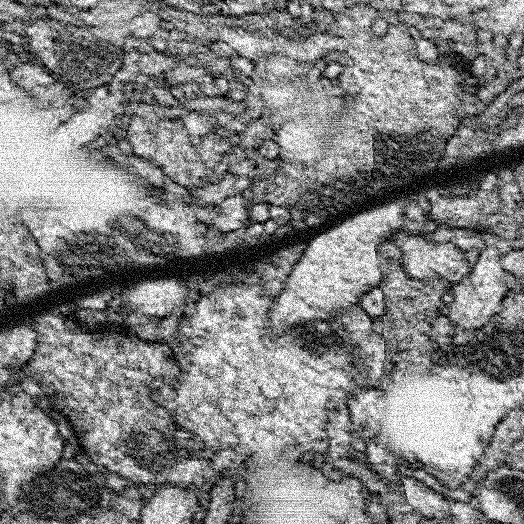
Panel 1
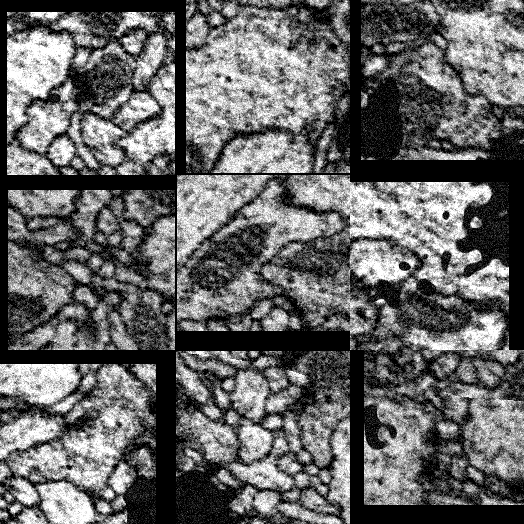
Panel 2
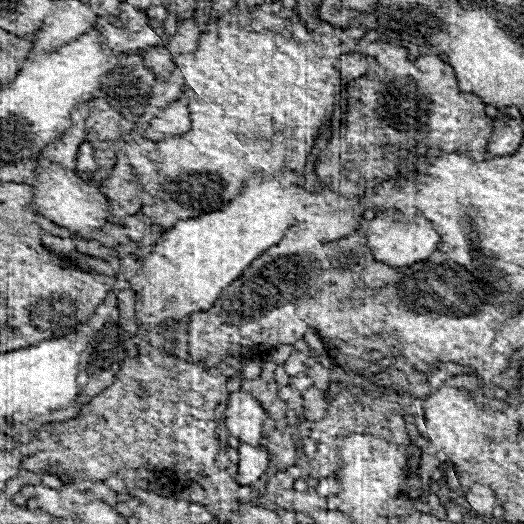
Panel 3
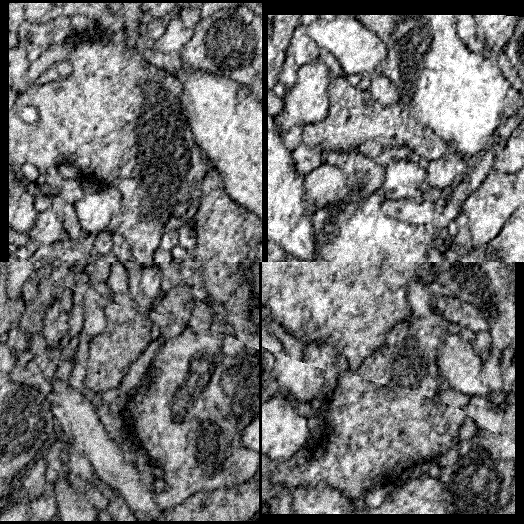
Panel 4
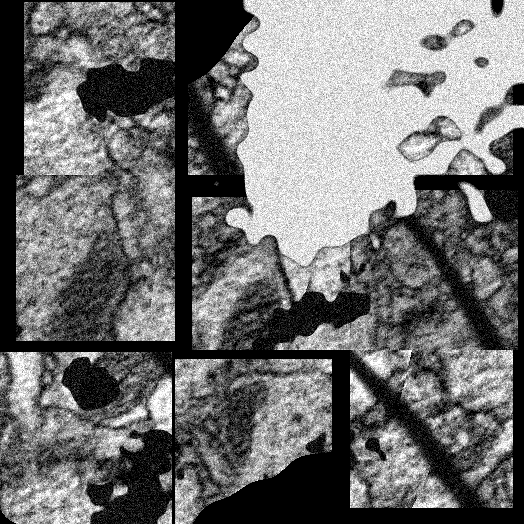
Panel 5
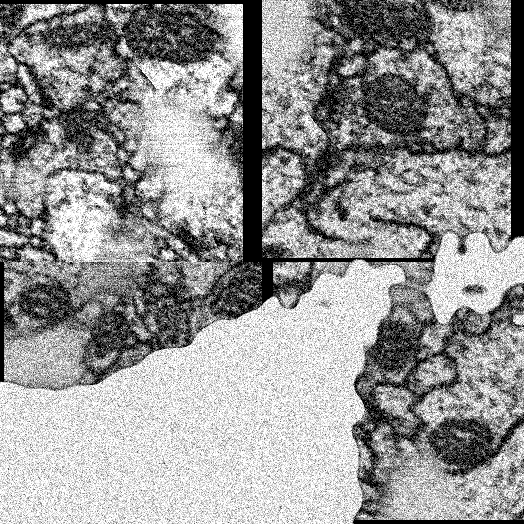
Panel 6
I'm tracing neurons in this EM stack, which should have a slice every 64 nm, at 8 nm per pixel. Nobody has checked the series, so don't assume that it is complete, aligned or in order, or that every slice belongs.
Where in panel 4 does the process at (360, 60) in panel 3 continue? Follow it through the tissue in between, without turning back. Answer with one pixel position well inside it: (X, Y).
(396, 333)

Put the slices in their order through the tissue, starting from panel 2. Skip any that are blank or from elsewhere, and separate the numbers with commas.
2, 6, 3, 5, 1, 4

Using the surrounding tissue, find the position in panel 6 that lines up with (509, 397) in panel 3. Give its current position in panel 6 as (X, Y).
(234, 143)

